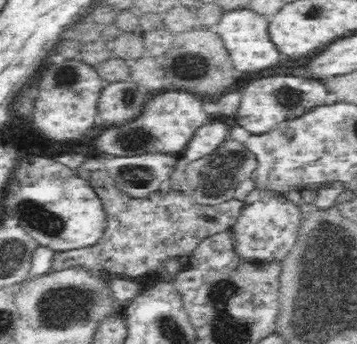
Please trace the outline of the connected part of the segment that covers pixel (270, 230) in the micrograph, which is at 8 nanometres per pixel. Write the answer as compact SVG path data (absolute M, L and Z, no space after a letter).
M252 190L244 200L244 210L231 230L239 240L240 256L256 260L282 260L292 250L300 236L303 216L300 203L296 204L279 193L269 190Z

